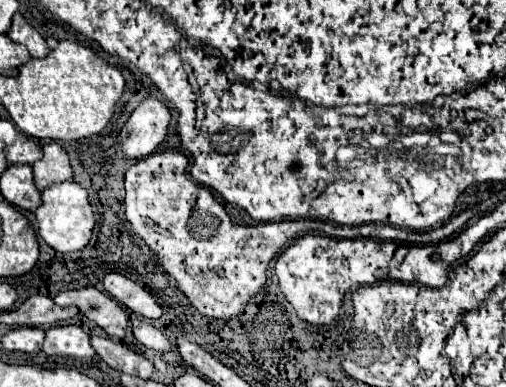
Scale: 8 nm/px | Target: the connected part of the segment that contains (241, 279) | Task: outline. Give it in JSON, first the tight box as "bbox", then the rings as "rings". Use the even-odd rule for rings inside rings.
{"bbox":[126,151,436,319],"rings":[[[160,151],[152,153],[148,159],[136,161],[128,171],[126,171],[126,221],[132,227],[132,233],[142,239],[150,251],[156,255],[158,265],[166,275],[170,275],[178,289],[188,297],[188,301],[204,315],[210,319],[236,319],[240,313],[244,313],[246,305],[254,295],[260,293],[260,289],[266,283],[266,271],[268,263],[296,237],[302,233],[310,231],[320,231],[322,235],[336,237],[336,239],[354,239],[354,237],[376,237],[376,239],[390,239],[390,241],[406,241],[406,243],[434,243],[436,233],[414,233],[414,231],[404,231],[404,229],[394,229],[390,225],[378,225],[374,231],[366,231],[364,227],[336,227],[330,223],[322,221],[312,221],[312,219],[300,219],[300,221],[282,221],[282,223],[260,223],[256,227],[244,227],[244,225],[234,225],[224,211],[224,207],[216,201],[214,193],[208,191],[206,187],[190,181],[186,177],[186,167],[188,167],[188,157],[178,153],[178,151]],[[418,235],[424,235],[428,239],[414,239]]]}

